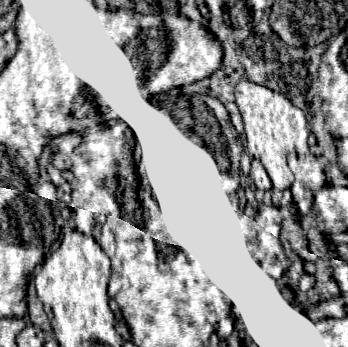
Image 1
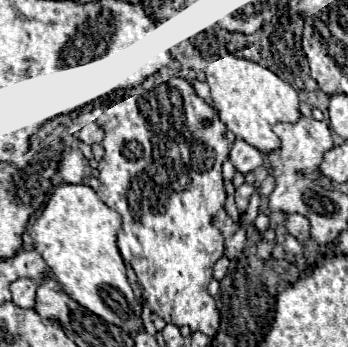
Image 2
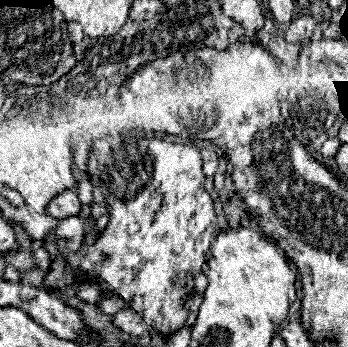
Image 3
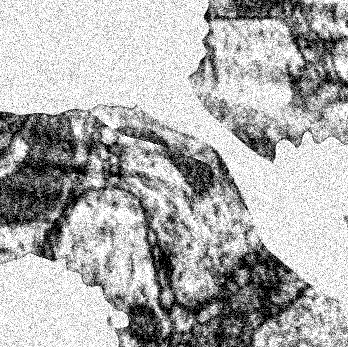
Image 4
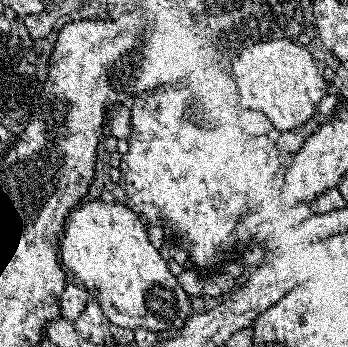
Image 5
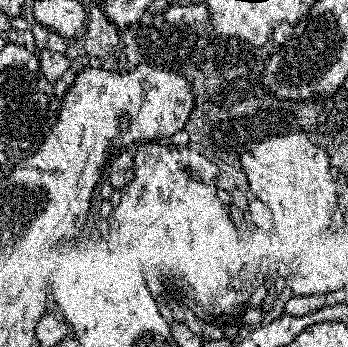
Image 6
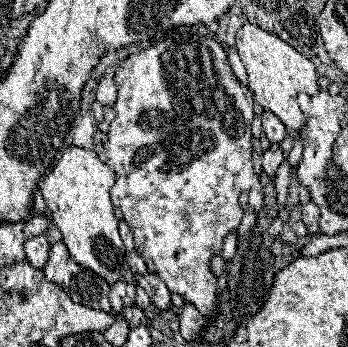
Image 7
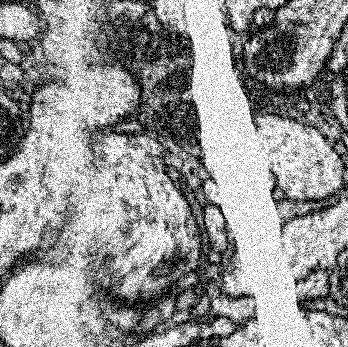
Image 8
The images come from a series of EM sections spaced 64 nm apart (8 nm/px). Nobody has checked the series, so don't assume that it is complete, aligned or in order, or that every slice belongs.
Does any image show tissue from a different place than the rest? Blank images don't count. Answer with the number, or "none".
none

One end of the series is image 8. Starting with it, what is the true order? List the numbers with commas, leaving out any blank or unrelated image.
8, 6, 5, 3, 4, 1, 7, 2

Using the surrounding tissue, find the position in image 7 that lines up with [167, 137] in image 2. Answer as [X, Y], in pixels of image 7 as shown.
[195, 104]

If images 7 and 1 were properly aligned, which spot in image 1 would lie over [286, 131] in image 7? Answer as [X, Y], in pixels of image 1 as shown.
[273, 182]

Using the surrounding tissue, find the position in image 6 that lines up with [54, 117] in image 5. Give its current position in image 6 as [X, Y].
[56, 150]

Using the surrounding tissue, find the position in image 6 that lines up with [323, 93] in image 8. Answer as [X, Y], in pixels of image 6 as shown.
[341, 107]

